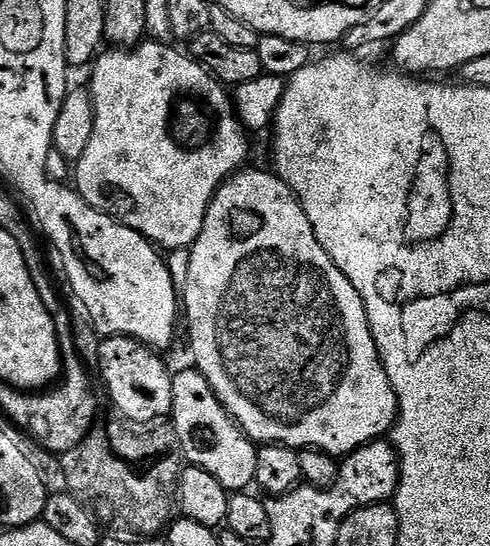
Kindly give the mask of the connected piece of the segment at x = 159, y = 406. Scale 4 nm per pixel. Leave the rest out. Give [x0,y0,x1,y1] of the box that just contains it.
[97,336,174,426]

